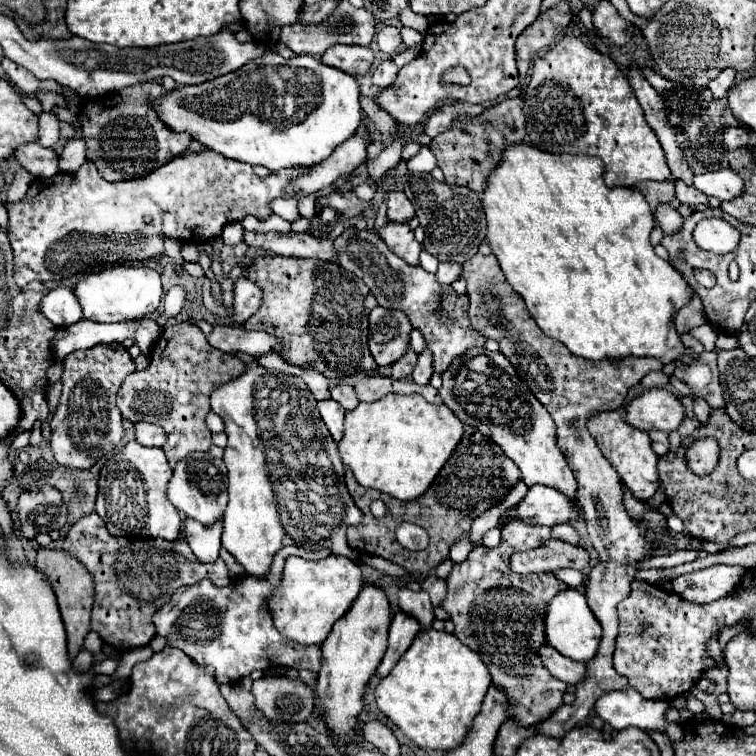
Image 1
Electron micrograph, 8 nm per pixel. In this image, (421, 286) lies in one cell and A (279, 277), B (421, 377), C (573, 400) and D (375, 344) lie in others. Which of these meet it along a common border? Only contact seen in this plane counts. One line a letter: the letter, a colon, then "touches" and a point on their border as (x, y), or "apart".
A: touches (359, 278)
B: touches (430, 359)
C: touches (470, 320)
D: touches (399, 310)

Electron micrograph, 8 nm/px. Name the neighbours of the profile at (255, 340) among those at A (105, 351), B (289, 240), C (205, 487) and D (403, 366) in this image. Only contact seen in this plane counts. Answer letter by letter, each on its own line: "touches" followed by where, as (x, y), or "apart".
A: apart
B: apart
C: apart
D: apart

